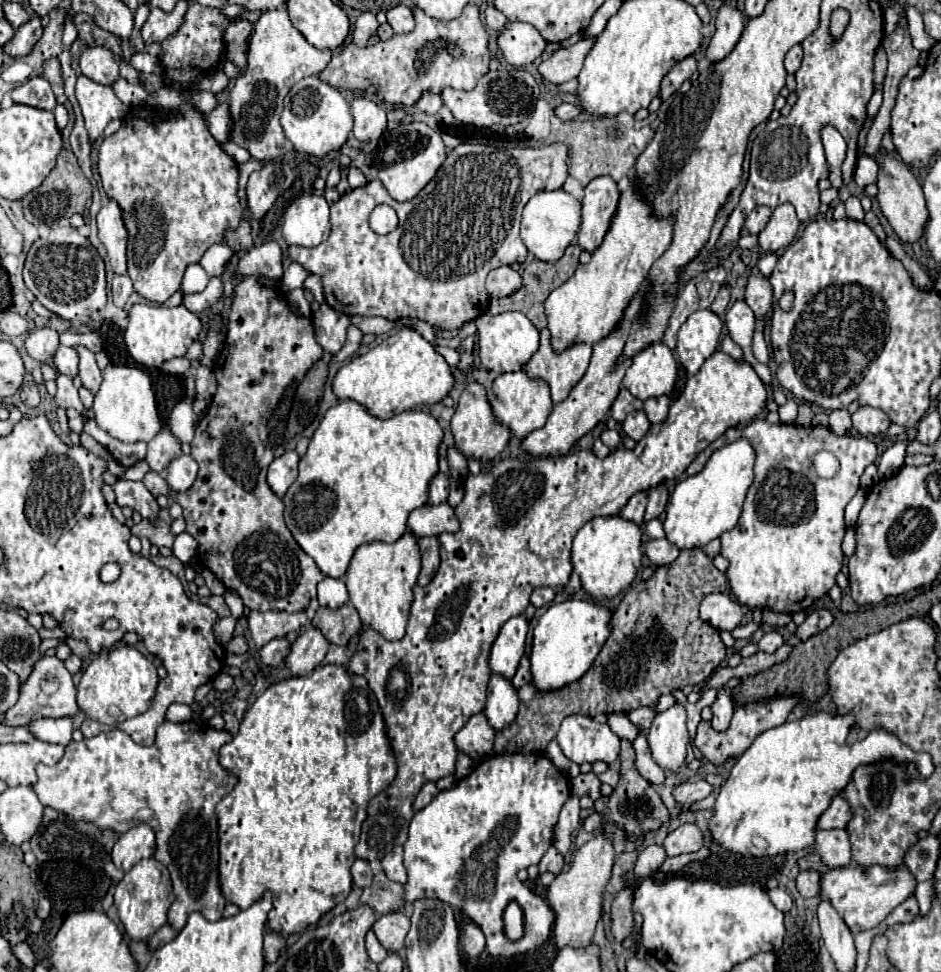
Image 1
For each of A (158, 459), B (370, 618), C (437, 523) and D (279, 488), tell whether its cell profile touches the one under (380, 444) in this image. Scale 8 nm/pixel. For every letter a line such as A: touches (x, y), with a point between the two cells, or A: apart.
A: apart
B: touches (371, 542)
C: touches (413, 510)
D: touches (295, 479)

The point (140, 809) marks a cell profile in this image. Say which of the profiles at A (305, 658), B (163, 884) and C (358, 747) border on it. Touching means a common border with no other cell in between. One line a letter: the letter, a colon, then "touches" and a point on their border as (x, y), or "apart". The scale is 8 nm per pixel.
A: apart
B: touches (171, 884)
C: touches (217, 816)

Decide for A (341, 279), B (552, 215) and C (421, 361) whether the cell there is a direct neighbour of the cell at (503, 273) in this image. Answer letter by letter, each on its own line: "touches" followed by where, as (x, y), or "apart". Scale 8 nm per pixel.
A: touches (487, 275)
B: apart
C: apart

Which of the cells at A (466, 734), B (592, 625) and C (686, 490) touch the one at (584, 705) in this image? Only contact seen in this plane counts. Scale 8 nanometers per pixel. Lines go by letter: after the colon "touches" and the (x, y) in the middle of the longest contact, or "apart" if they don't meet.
A: touches (493, 741)
B: touches (587, 669)
C: touches (691, 547)

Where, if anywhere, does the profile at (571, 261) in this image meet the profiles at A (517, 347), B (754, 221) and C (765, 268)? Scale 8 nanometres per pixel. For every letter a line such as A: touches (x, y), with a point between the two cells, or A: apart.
A: touches (519, 312)
B: apart
C: apart

